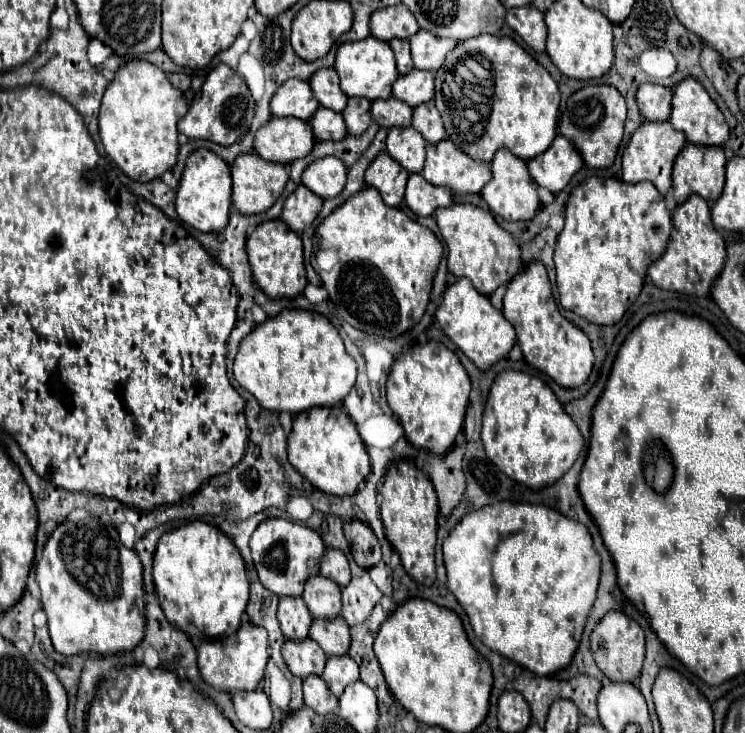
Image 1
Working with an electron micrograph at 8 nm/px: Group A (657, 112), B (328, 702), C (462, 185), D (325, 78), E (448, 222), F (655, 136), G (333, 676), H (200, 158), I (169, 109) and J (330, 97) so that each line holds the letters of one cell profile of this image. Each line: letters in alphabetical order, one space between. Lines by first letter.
A
B
C
D J
E
F
G
H
I

